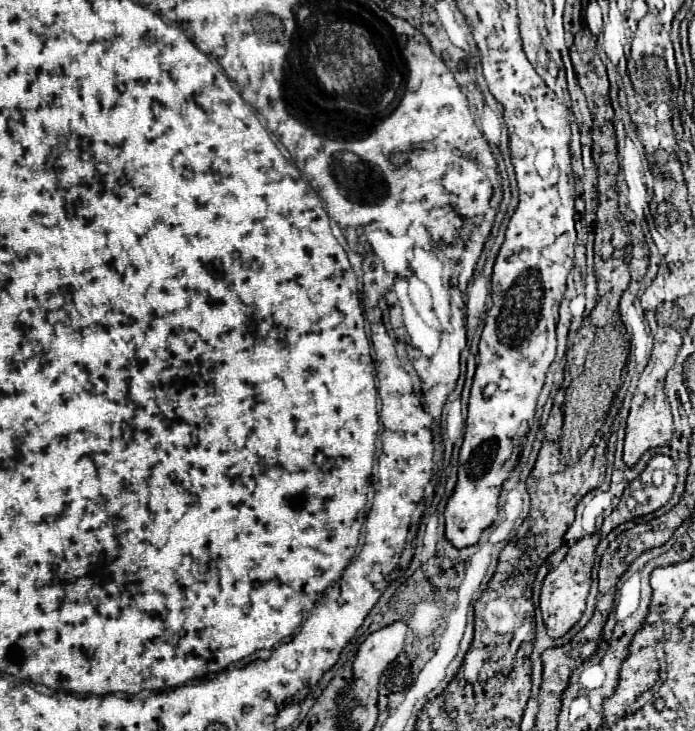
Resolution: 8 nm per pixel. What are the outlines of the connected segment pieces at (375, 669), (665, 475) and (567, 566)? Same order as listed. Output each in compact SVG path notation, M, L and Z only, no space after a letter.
M392 622L376 632L372 632L360 646L358 656L354 660L354 680L364 678L366 682L378 684L378 678L386 670L386 666L396 660L396 656L404 650L406 624Z
M654 456L640 478L636 478L624 492L622 508L616 508L610 518L606 520L606 526L618 526L626 520L640 518L644 514L656 512L662 508L678 482L678 470L670 456Z
M592 534L588 538L582 538L580 542L576 542L566 558L552 568L544 582L542 582L542 594L540 594L540 610L542 610L542 620L546 626L546 632L550 638L562 638L580 618L582 612L586 608L586 598L588 598L588 590L592 584L592 566L594 566L594 558L596 558L596 546L600 542L600 534Z

